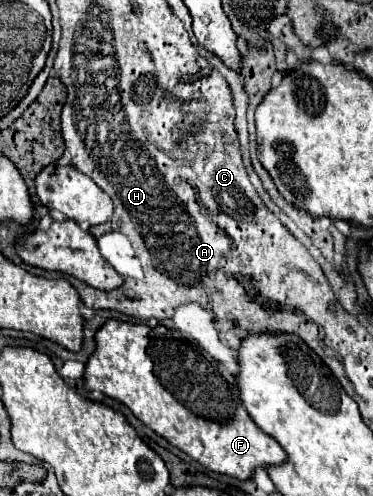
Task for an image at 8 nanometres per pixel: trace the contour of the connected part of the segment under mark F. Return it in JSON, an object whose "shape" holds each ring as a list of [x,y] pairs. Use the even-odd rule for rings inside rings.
{"shape":[[[107,320],[105,326],[97,332],[97,350],[85,364],[85,388],[99,390],[105,396],[123,402],[133,412],[133,416],[149,426],[155,434],[163,436],[171,446],[183,450],[201,466],[213,472],[237,480],[251,480],[257,468],[275,466],[287,460],[285,450],[245,412],[245,406],[237,396],[235,376],[231,372],[227,374],[227,368],[213,360],[209,352],[185,340],[179,330],[171,330],[167,326],[157,326],[151,330],[145,324]]]}

